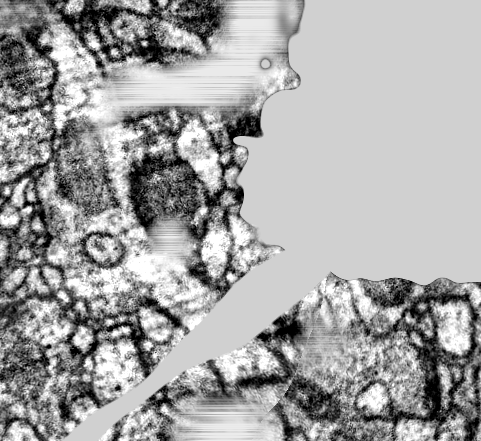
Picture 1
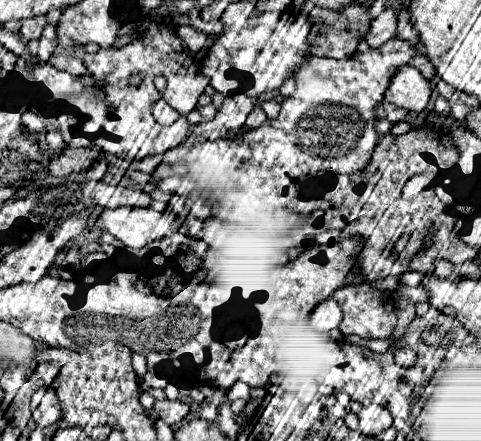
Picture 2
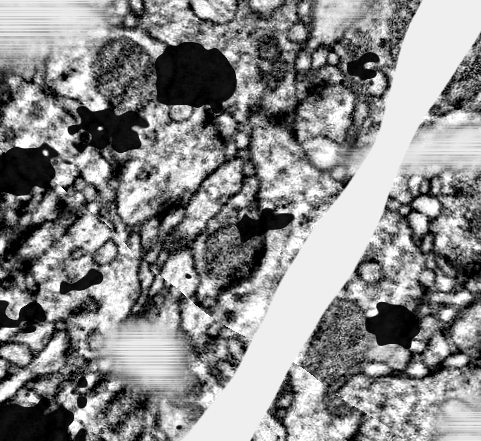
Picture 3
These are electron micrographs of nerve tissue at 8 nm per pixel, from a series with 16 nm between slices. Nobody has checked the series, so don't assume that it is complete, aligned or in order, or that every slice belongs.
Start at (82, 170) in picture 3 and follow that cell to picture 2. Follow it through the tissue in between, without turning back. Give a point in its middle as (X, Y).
(235, 110)

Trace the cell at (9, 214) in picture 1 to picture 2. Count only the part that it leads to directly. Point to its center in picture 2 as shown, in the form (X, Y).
(172, 412)

